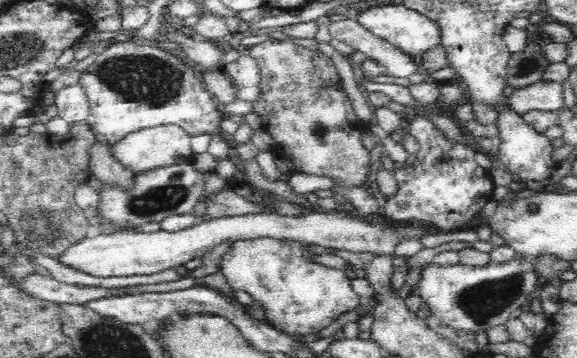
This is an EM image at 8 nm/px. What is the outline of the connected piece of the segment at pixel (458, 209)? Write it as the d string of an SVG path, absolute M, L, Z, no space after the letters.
M421 114L408 120L408 134L419 144L418 152L402 168L394 169L398 192L386 200L384 214L396 223L417 223L434 231L460 231L472 226L482 208L493 198L494 181L490 170L476 161L472 146L444 135L436 123Z

